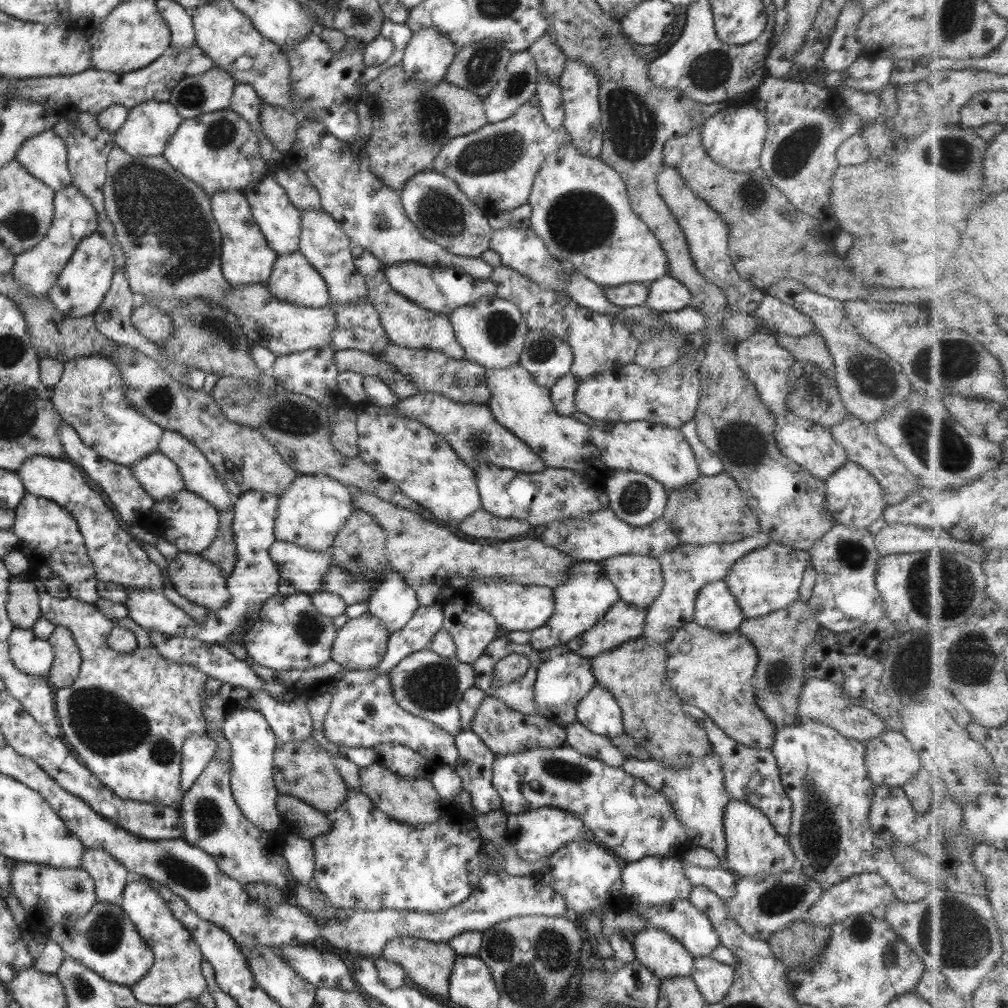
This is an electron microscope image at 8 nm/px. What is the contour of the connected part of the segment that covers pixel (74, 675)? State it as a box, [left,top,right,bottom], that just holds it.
[46,626,81,688]

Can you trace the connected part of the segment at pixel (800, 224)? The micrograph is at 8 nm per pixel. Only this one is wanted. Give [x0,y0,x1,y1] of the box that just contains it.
[663,126,873,302]

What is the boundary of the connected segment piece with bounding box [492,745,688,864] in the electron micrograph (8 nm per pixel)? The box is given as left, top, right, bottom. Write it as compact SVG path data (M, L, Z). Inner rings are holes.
M564 745L558 748L534 747L515 753L508 753L507 755L495 755L492 765L492 785L494 786L494 789L498 791L500 799L502 799L502 810L507 816L521 814L542 807L566 810L566 812L570 812L572 816L576 816L576 818L582 820L582 824L585 824L588 827L588 830L592 832L593 839L597 842L602 842L602 844L606 846L608 852L622 860L623 864L636 862L646 856L677 858L678 855L682 853L682 846L684 846L684 842L686 842L688 837L686 827L680 823L680 821L678 821L678 817L674 815L672 803L666 799L666 796L662 795L662 793L658 791L654 791L654 789L650 788L650 786L646 785L646 783L642 782L642 780L626 775L624 770L622 770L622 767L614 768L609 764L604 764L602 761L590 758L589 756L584 756L581 752L574 750L570 745Z

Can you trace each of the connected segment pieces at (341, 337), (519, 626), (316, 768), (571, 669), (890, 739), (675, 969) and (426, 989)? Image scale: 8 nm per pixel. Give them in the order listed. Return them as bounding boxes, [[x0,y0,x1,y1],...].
[[330,298,390,356],[466,582,555,631],[273,736,348,815],[533,645,597,726],[864,731,922,792],[631,928,695,981],[380,937,457,1000]]

